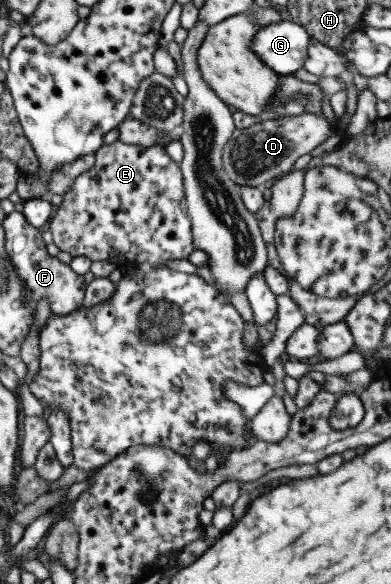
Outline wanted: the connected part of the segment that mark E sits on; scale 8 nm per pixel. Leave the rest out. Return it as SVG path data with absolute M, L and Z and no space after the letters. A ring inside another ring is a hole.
M113 141L110 144L99 146L99 148L93 152L93 156L93 166L91 166L87 172L79 174L79 176L73 180L71 188L61 194L62 201L56 206L55 214L53 214L51 220L48 220L49 228L47 230L51 232L52 242L57 246L58 250L67 252L67 254L70 254L72 257L84 256L91 262L95 262L95 260L108 260L114 263L117 268L133 266L133 262L135 262L135 267L141 267L141 262L149 262L149 266L151 264L153 264L153 266L161 266L161 264L165 264L167 260L187 260L189 254L195 250L195 247L193 247L193 237L191 237L191 221L189 221L189 215L185 208L181 171L178 163L172 161L169 156L167 156L164 147L161 144L157 144L143 148L143 146Z

